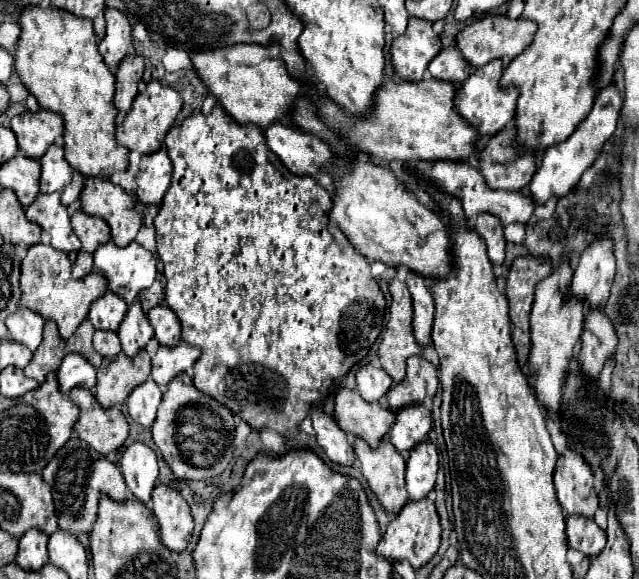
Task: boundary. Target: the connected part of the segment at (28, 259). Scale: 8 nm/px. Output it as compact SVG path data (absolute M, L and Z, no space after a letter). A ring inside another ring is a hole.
M38 243L28 249L28 255L22 261L22 273L20 273L20 287L22 287L20 305L36 311L44 319L56 321L60 337L64 339L72 337L78 325L86 319L90 303L100 299L108 291L108 279L104 279L104 275L100 275L98 271L92 271L84 279L72 279L70 269L72 269L72 261L68 253L62 253L52 245Z

